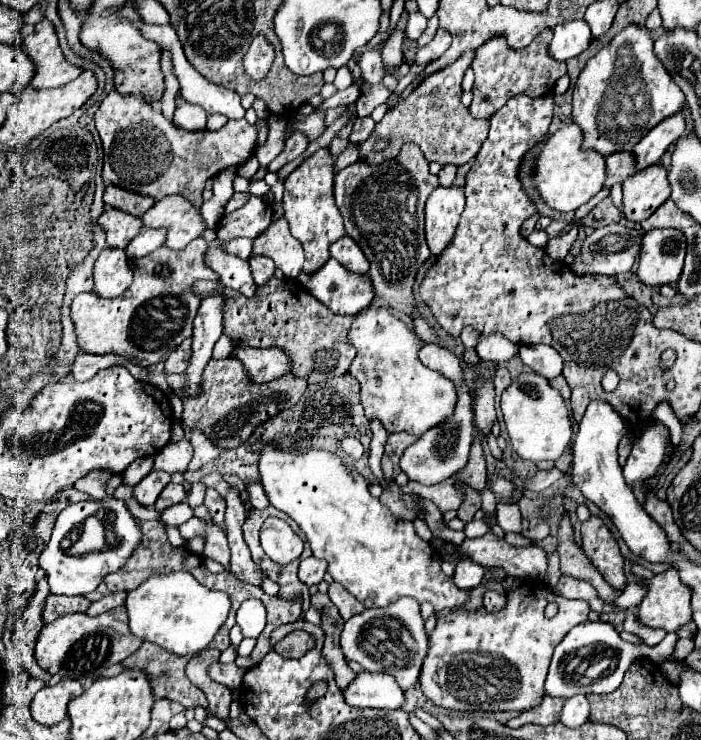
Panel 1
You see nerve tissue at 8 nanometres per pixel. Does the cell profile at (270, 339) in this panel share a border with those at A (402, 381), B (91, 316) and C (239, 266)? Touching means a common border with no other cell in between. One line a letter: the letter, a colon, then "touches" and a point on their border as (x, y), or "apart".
A: touches (350, 343)
B: touches (199, 281)
C: touches (238, 291)

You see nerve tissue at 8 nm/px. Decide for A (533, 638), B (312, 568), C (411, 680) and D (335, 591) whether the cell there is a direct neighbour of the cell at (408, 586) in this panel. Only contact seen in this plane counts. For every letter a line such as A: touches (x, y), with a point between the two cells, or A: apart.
A: touches (455, 608)
B: touches (323, 559)
C: touches (395, 602)
D: touches (350, 593)

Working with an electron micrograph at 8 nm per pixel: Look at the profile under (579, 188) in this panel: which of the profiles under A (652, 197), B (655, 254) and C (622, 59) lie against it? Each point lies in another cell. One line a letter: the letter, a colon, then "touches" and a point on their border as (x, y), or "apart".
A: apart
B: apart
C: touches (583, 140)

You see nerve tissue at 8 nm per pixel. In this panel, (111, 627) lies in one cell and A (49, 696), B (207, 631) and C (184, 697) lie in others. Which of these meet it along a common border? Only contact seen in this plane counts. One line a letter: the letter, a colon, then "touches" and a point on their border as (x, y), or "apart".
A: touches (73, 678)
B: touches (129, 628)
C: touches (134, 652)

